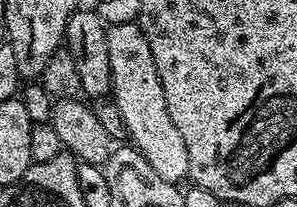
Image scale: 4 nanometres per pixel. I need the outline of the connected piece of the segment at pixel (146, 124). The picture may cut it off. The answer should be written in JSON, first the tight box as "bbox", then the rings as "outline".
{"bbox":[108,23,190,185],"outline":[[[136,23],[108,27],[108,48],[112,74],[110,99],[126,125],[131,146],[140,152],[158,177],[177,185],[183,184],[190,169],[186,141],[182,141],[182,133],[178,133],[170,117],[170,109],[166,109],[166,93],[154,65],[154,53],[150,53],[150,45],[142,29]]]}

